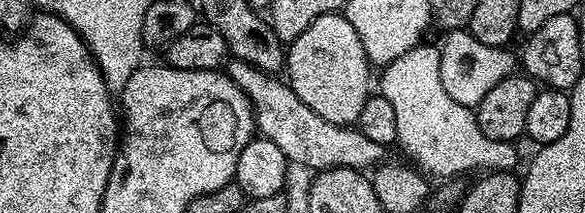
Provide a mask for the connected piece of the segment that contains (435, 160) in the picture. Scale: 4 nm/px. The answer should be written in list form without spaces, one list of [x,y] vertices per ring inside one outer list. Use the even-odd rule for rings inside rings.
[[[438,44],[414,45],[382,70],[378,92],[389,99],[397,115],[398,144],[412,157],[410,160],[432,178],[451,179],[470,169],[479,171],[511,171],[519,153],[514,144],[494,141],[481,131],[474,112],[448,96],[441,83],[441,55]],[[432,173],[432,174],[431,174]]]

